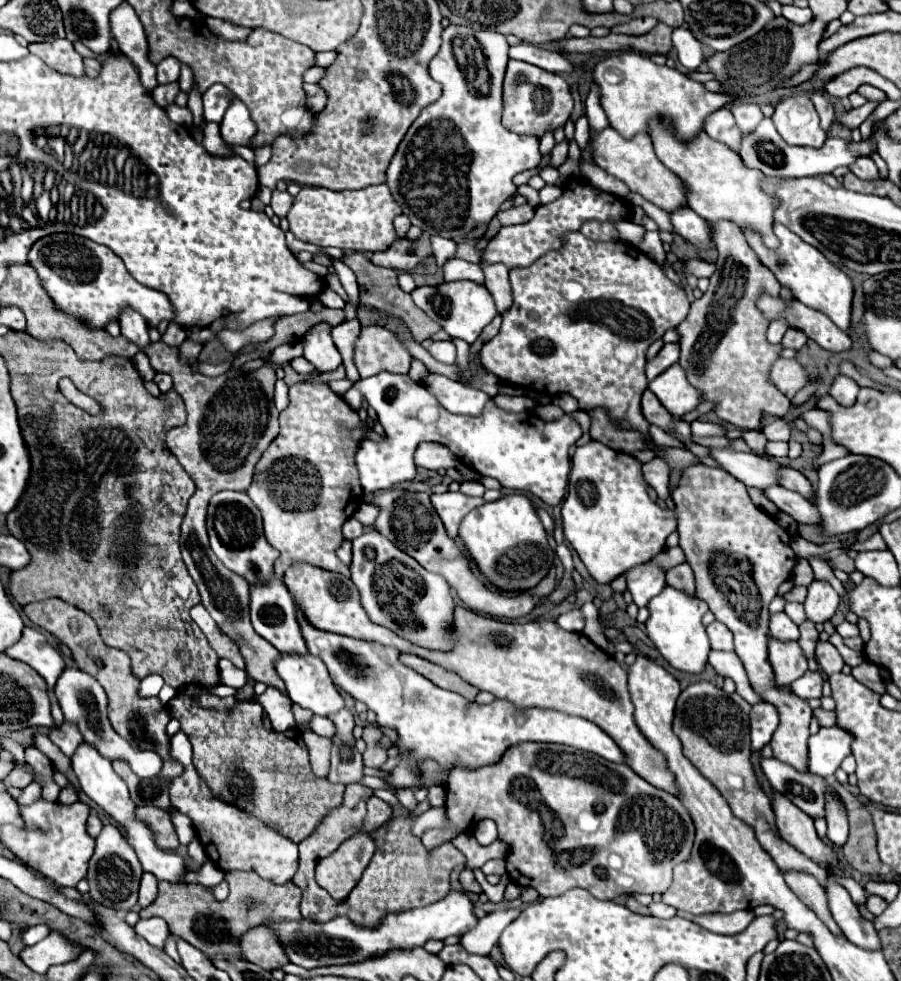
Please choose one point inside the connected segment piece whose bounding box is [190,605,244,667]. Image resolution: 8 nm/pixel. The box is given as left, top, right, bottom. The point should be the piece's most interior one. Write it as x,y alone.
218,641

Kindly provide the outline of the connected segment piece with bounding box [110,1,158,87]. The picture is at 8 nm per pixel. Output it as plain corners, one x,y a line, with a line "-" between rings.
124,1
110,15
112,35
118,41
118,47
128,59
138,67
140,81
146,87
156,87
156,65
148,59
148,39
144,27
134,13
134,9

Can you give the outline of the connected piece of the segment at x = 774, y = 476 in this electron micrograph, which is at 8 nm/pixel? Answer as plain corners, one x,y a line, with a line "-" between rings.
710,449
712,457
722,465
724,471
740,479
746,487
758,487
768,489
772,485
778,485
780,471
784,465
780,465
776,459
764,459
754,453
738,453
730,449

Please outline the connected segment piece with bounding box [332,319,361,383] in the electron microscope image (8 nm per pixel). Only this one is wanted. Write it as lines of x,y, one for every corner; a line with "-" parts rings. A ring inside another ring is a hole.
358,319
344,321
344,323
340,323
332,329
332,339
334,339
338,351
342,353
342,363
345,367
346,377
353,383
361,379
353,360
354,347
356,347
358,337
360,337

